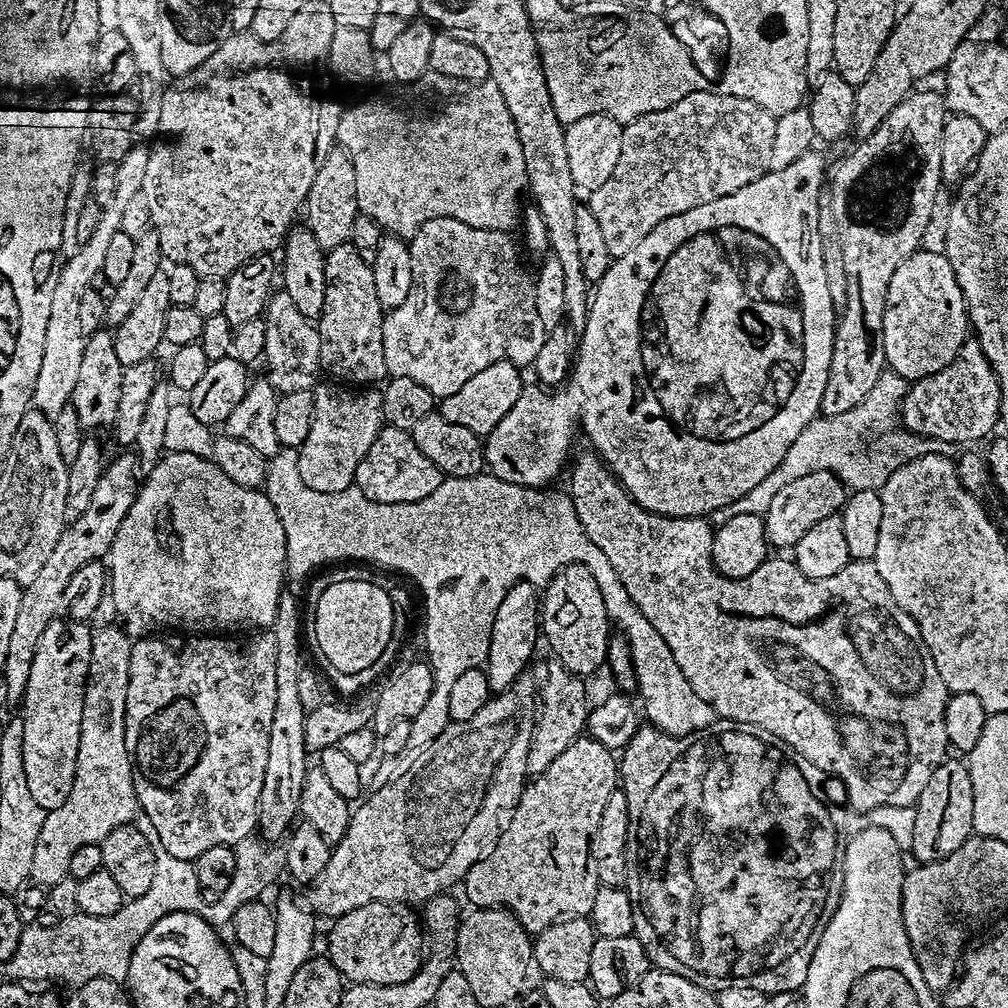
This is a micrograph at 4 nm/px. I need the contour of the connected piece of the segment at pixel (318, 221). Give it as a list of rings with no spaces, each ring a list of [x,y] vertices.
[[[333,146],[325,156],[323,153],[319,157],[314,174],[314,186],[310,186],[310,194],[306,201],[307,212],[306,227],[314,234],[320,248],[327,250],[351,241],[354,218],[360,215],[360,207],[358,186],[354,178],[354,162],[346,149]]]

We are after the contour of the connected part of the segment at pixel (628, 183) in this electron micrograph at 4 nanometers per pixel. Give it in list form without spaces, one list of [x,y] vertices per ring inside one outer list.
[[[691,92],[682,98],[678,98],[678,102],[666,106],[666,110],[654,110],[650,114],[642,114],[642,118],[634,118],[624,125],[622,151],[614,166],[614,171],[610,173],[610,179],[603,186],[598,186],[598,190],[589,192],[586,196],[586,207],[592,211],[598,226],[602,229],[606,250],[610,250],[613,258],[622,254],[630,254],[630,250],[634,250],[634,246],[638,246],[638,242],[642,242],[642,238],[646,238],[646,234],[650,234],[650,230],[654,230],[654,226],[658,226],[666,218],[677,216],[686,210],[694,210],[698,206],[706,206],[706,202],[726,198],[726,194],[734,194],[738,190],[742,190],[742,186],[746,186],[758,177],[763,176],[765,172],[769,171],[767,163],[773,149],[776,119],[777,117],[771,116],[766,110],[762,110],[762,106],[758,106],[746,98],[734,98],[726,94],[710,94],[709,92]]]

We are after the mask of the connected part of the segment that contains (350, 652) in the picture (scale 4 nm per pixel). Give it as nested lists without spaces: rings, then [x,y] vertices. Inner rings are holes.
[[[336,580],[326,585],[316,600],[312,632],[332,672],[355,674],[373,666],[386,650],[393,630],[394,610],[385,585],[372,580]]]

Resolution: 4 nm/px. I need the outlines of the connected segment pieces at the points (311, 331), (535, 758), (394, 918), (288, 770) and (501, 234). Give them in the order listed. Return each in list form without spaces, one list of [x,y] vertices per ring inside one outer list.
[[[283,290],[273,291],[268,297],[263,319],[266,328],[263,363],[268,363],[266,379],[275,386],[277,393],[294,390],[315,389],[318,384],[316,375],[321,375],[320,366],[320,329],[313,321],[307,320],[298,306],[290,299],[290,294]]]
[[[552,662],[548,673],[544,676],[544,684],[538,688],[538,715],[536,718],[536,731],[532,734],[532,740],[526,745],[524,752],[524,770],[529,777],[542,774],[570,742],[574,742],[585,731],[588,723],[588,692],[584,689],[585,681],[575,676],[559,662]]]
[[[370,902],[331,921],[327,959],[353,984],[404,984],[420,971],[426,932],[411,907]]]
[[[292,590],[280,595],[278,614],[270,630],[274,634],[274,646],[278,646],[278,659],[274,661],[278,699],[274,701],[274,722],[270,722],[270,754],[266,758],[266,778],[262,782],[258,832],[265,841],[273,842],[280,835],[283,837],[297,819],[302,786],[310,767],[310,753],[304,741],[306,709],[298,694],[298,674],[306,666],[306,660],[300,657],[300,600]]]
[[[434,218],[433,220],[427,220],[427,222],[416,231],[416,235],[411,237],[410,240],[410,247],[412,249],[412,269],[414,270],[410,294],[407,296],[406,302],[402,302],[402,306],[391,309],[384,318],[384,353],[386,354],[386,366],[388,367],[389,377],[401,376],[402,378],[414,378],[414,382],[419,382],[421,386],[426,386],[426,390],[430,390],[430,394],[434,394],[438,398],[443,398],[450,394],[454,394],[454,390],[459,390],[463,384],[470,382],[470,378],[474,378],[474,374],[478,374],[478,370],[486,370],[486,366],[490,366],[494,362],[508,360],[510,363],[517,366],[531,366],[534,362],[534,358],[538,358],[538,350],[541,348],[542,342],[544,341],[546,330],[542,326],[542,318],[538,318],[538,310],[534,306],[534,280],[530,275],[530,272],[527,272],[527,270],[524,269],[523,262],[520,261],[521,249],[518,247],[518,244],[518,249],[516,249],[515,242],[508,236],[511,235],[509,235],[507,231],[499,228],[475,228],[474,226],[466,226],[466,222],[458,222],[454,218]]]

